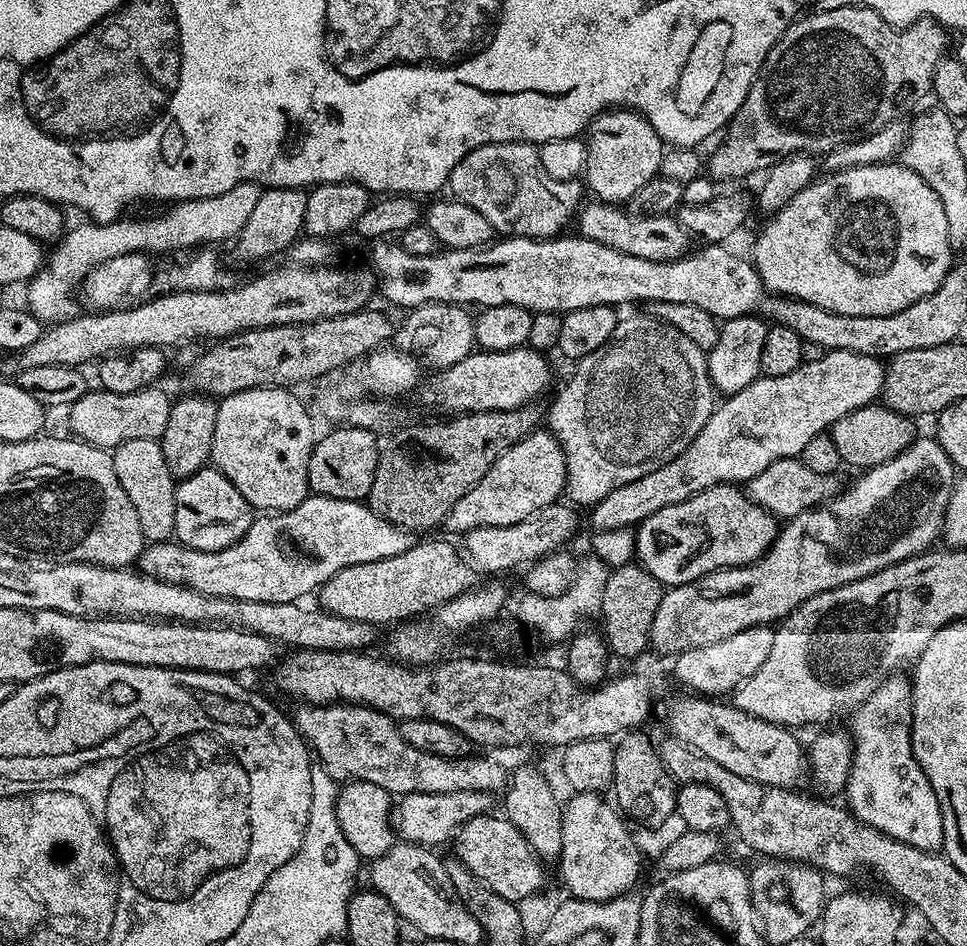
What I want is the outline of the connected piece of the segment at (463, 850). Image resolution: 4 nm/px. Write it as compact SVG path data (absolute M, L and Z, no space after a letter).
M489 814L470 818L470 822L456 831L455 844L455 859L460 860L462 866L474 874L474 878L490 886L494 894L502 894L502 898L523 902L530 899L544 884L545 865L528 845L524 835L503 815Z

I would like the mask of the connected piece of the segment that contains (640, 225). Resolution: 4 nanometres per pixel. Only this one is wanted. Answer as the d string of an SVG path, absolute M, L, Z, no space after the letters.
M603 202L585 203L574 220L574 228L579 235L588 240L598 242L602 246L610 246L622 254L630 254L634 258L646 258L650 262L666 262L677 260L680 256L687 256L690 251L690 237L688 231L680 225L679 219L673 215L666 216L632 216L623 207Z

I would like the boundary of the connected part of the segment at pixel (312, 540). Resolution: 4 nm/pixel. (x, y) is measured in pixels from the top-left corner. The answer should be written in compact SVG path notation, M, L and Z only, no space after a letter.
M312 494L289 512L257 515L242 539L222 550L194 550L179 542L145 543L138 568L146 576L184 584L214 598L295 604L313 595L338 570L402 554L413 543L413 533L382 519L367 503Z

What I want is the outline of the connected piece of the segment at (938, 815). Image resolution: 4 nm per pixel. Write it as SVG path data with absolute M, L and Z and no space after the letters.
M900 675L883 680L864 704L851 709L854 755L846 785L846 807L866 826L923 852L934 852L944 846L942 810L912 753L912 682L907 675Z

